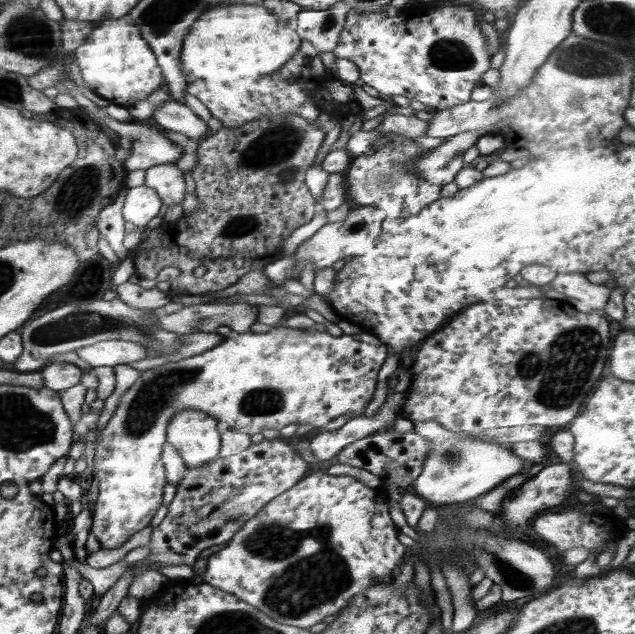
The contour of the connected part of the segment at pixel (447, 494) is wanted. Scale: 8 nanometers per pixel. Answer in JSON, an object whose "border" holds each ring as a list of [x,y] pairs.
{"border":[[[413,421],[414,432],[430,440],[430,451],[422,472],[414,482],[414,492],[431,504],[452,504],[472,500],[518,474],[524,459],[514,455],[511,444],[484,443],[469,433],[446,430],[438,422]]]}

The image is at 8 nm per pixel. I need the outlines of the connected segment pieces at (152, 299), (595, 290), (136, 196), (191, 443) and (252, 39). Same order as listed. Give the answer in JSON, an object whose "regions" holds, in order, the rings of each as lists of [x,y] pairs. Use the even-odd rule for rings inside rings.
{"regions":[[[[129,281],[119,284],[115,291],[117,297],[128,306],[146,311],[161,311],[172,300],[159,288],[144,289],[138,283],[134,284]]],[[[558,274],[546,285],[545,289],[562,292],[566,294],[568,300],[576,298],[594,310],[606,307],[611,292],[611,288],[608,290],[606,286],[596,286],[588,282],[582,274]]],[[[141,185],[125,190],[121,212],[125,222],[146,228],[146,224],[158,215],[160,208],[162,208],[161,198],[154,189]]],[[[182,409],[170,419],[166,441],[178,450],[188,469],[197,469],[218,457],[223,437],[216,429],[217,422],[208,413],[196,409]]],[[[261,4],[216,5],[201,12],[185,36],[181,69],[187,82],[222,81],[231,84],[246,78],[257,79],[281,69],[297,53],[301,42],[295,30]]]]}

